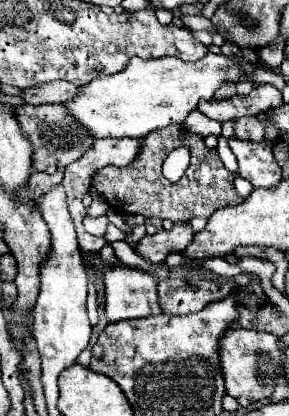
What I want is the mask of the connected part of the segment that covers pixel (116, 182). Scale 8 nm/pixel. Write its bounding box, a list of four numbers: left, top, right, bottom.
[93,125,243,223]

